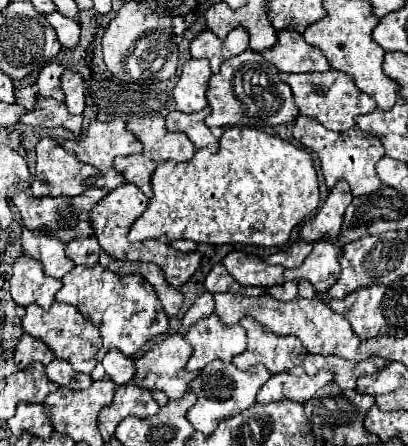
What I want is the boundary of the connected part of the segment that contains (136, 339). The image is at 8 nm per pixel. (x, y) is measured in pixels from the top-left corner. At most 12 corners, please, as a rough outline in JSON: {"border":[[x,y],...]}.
{"border":[[74,266],[56,302],[90,320],[106,350],[134,356],[168,334],[138,274]]}

